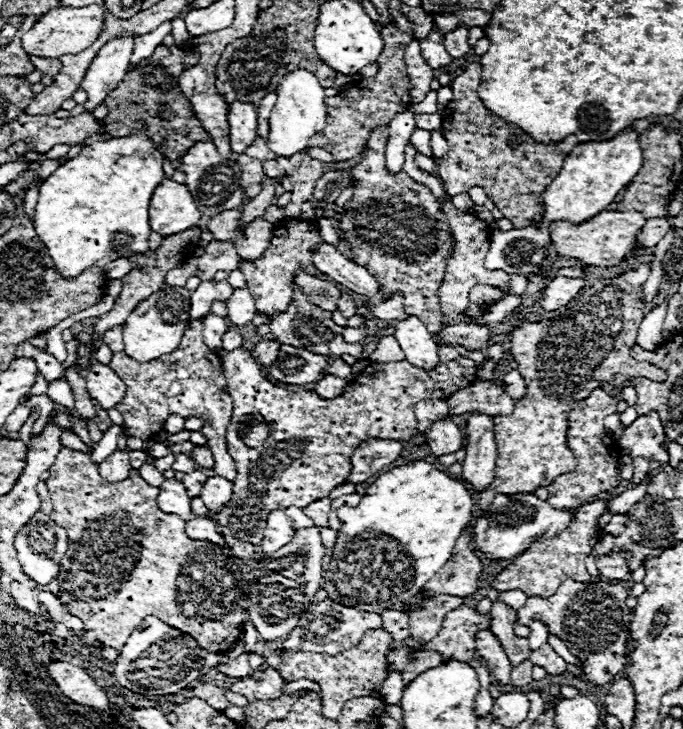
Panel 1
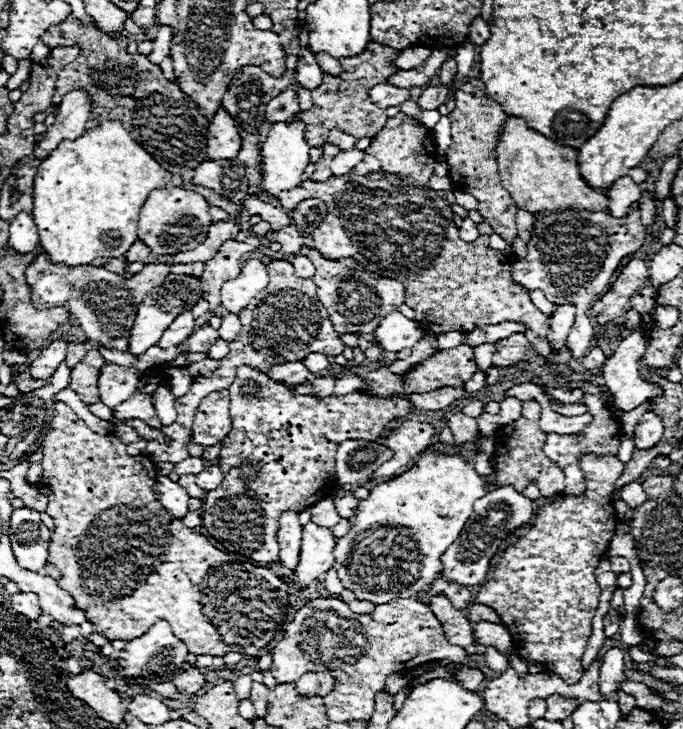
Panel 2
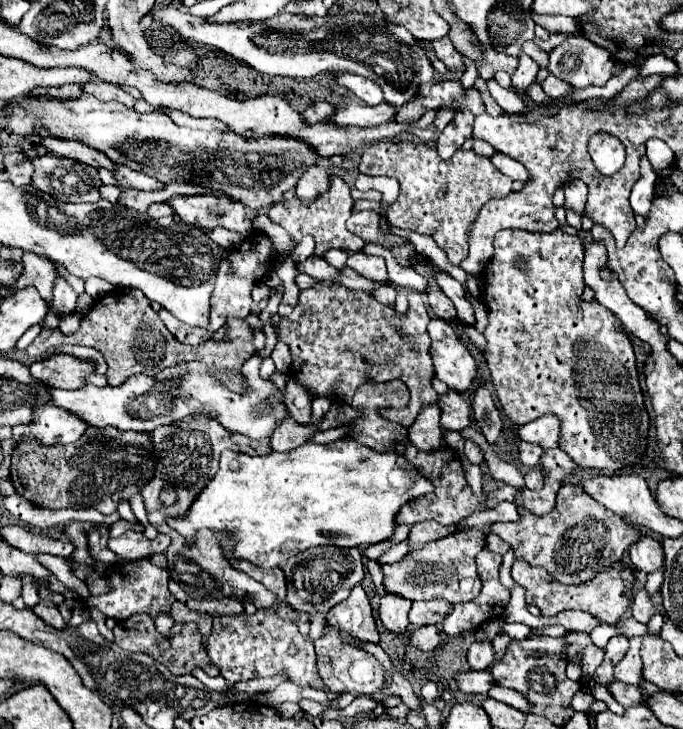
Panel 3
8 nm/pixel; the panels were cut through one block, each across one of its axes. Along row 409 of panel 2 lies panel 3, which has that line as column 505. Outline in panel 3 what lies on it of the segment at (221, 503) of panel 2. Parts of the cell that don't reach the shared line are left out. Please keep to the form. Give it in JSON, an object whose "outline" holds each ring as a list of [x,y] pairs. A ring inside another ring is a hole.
{"outline":[[[502,230],[498,232],[496,240],[494,240],[494,256],[492,260],[486,264],[486,272],[484,272],[484,294],[482,300],[488,308],[488,326],[484,330],[486,336],[486,362],[488,368],[492,372],[492,384],[496,388],[498,400],[502,404],[504,414],[518,426],[536,420],[536,416],[544,416],[544,414],[554,414],[560,420],[560,438],[558,438],[558,446],[580,466],[580,468],[594,468],[594,470],[602,470],[604,474],[616,474],[624,468],[632,468],[636,466],[644,454],[646,454],[646,444],[648,444],[648,430],[650,430],[650,414],[644,406],[644,394],[640,390],[640,382],[638,382],[638,368],[636,368],[636,356],[634,356],[634,348],[632,342],[628,338],[628,332],[624,330],[622,322],[608,310],[602,308],[598,302],[584,302],[580,298],[580,272],[582,272],[582,262],[584,262],[584,244],[578,236],[570,236],[562,230],[554,230],[548,234],[534,234],[534,232],[526,232],[526,230]],[[518,256],[526,258],[526,270],[520,272],[514,262]]]}

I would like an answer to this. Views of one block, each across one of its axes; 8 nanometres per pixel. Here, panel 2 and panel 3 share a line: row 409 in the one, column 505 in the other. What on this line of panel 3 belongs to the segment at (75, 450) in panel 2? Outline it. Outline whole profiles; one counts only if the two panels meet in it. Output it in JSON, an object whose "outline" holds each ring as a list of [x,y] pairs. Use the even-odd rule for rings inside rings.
{"outline":[[[490,46],[482,52],[482,60],[488,62],[488,64],[492,64],[494,70],[506,70],[508,74],[514,74],[516,68],[518,68],[518,58],[512,58],[512,56],[506,56],[502,52],[496,52]]]}

